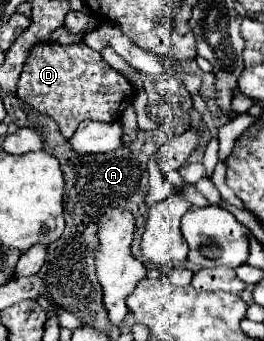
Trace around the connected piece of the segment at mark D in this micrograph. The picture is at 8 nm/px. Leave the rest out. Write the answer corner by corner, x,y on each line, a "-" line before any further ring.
85,41
73,43
73,45
59,45
59,43
41,43
31,49
31,55
25,61
25,67
19,77
17,95
21,101
31,105
37,111
43,111
55,119
55,123
61,127
61,133
65,137
71,137
81,121
119,121
125,107
131,105
133,97
137,95
137,89
111,65
107,65
101,57
101,53
89,49

